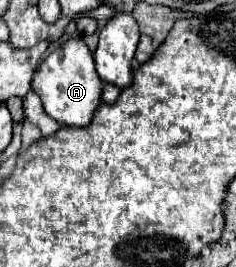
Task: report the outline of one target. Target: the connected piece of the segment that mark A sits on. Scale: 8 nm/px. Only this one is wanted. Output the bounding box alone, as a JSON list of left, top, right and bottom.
[31,39,103,127]

